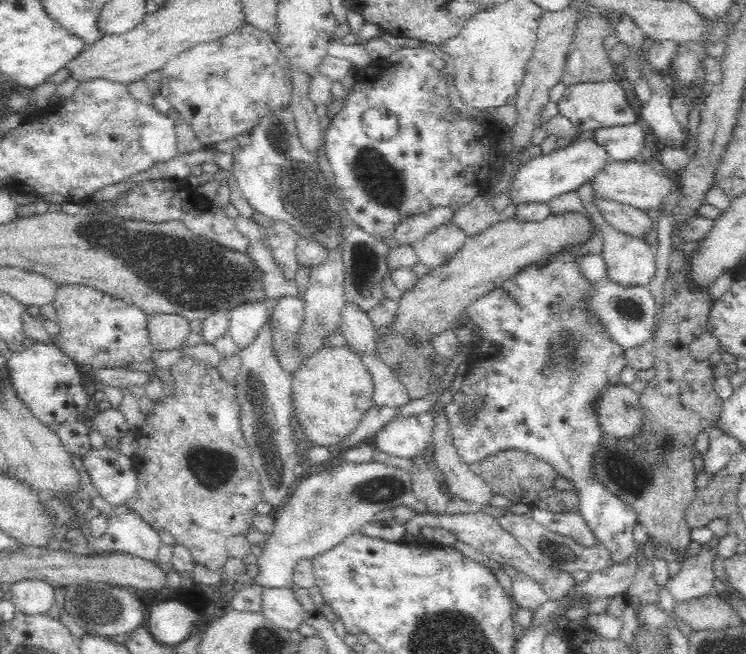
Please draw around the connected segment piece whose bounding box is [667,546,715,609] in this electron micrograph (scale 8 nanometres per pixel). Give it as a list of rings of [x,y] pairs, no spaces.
[[[705,546],[698,556],[684,559],[679,572],[670,577],[667,589],[675,609],[693,599],[712,594],[712,581],[715,578],[712,570],[713,558],[714,554],[709,546]]]

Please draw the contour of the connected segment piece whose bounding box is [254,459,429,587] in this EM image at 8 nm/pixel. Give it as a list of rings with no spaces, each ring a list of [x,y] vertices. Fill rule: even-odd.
[[[373,459],[362,464],[345,464],[336,460],[330,472],[304,477],[298,481],[288,505],[278,514],[274,533],[258,557],[260,575],[254,583],[262,587],[292,587],[292,570],[300,558],[312,558],[340,544],[348,534],[361,530],[363,525],[373,520],[378,512],[399,505],[417,514],[429,513],[429,507],[414,495],[406,470]]]

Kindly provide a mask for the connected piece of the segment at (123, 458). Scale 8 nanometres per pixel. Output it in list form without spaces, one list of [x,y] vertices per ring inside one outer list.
[[[109,447],[94,449],[83,459],[92,483],[110,506],[126,503],[139,482],[132,458]]]

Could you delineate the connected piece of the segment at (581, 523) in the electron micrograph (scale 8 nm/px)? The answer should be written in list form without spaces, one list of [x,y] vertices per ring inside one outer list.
[[[532,510],[534,521],[542,524],[553,532],[560,532],[576,538],[585,544],[594,544],[597,541],[596,532],[591,524],[582,515],[582,512],[549,512]]]

